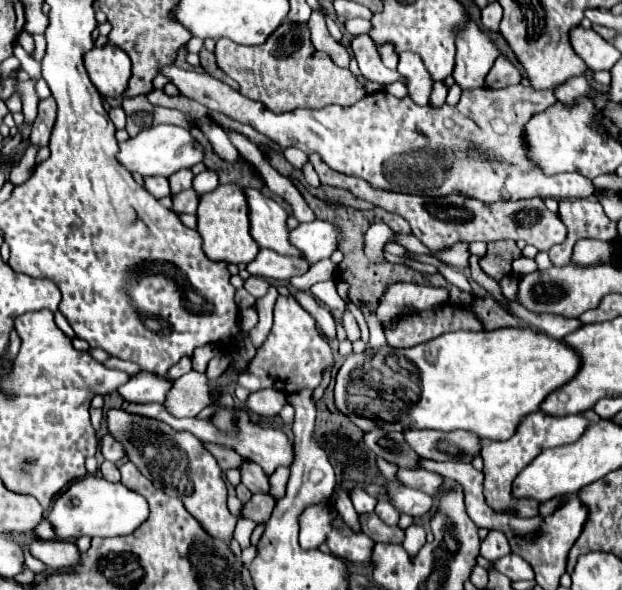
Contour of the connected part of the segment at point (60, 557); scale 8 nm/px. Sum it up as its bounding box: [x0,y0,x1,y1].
[29,541,81,571]

